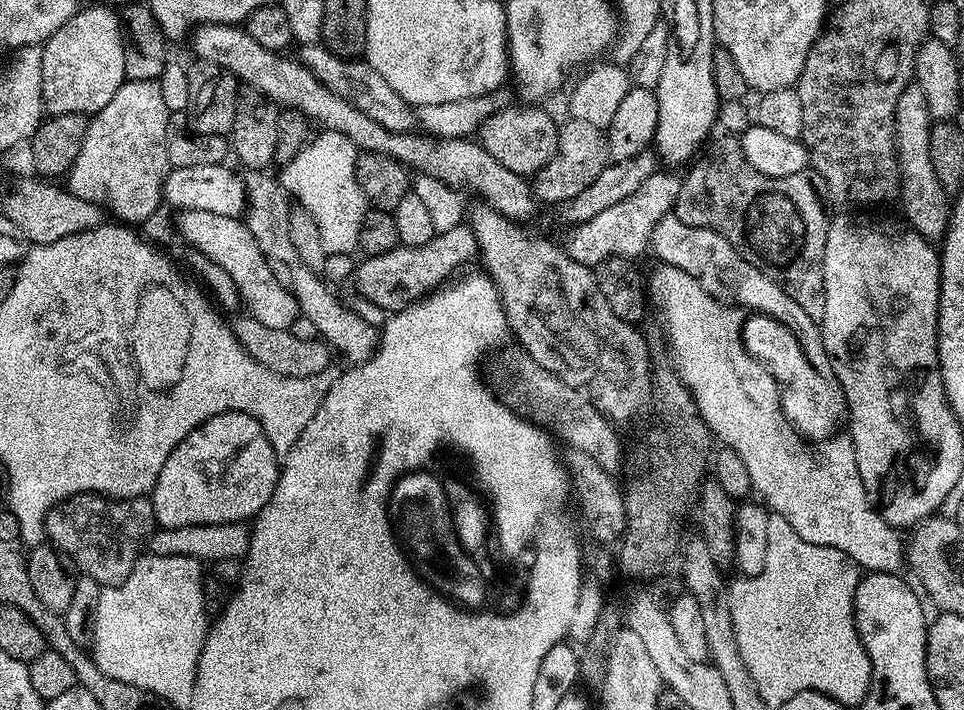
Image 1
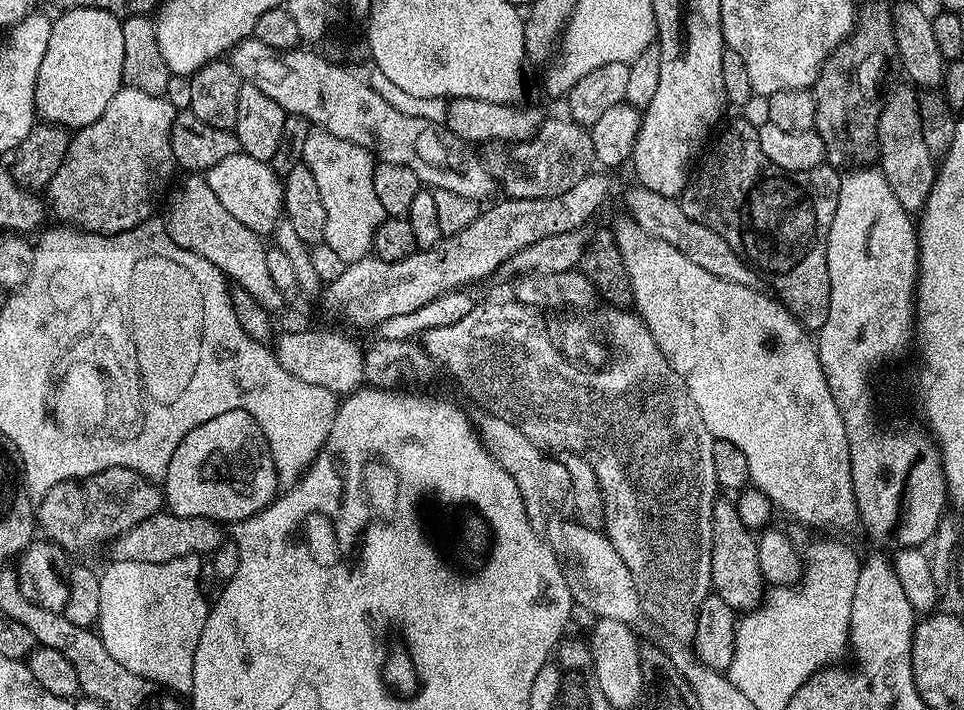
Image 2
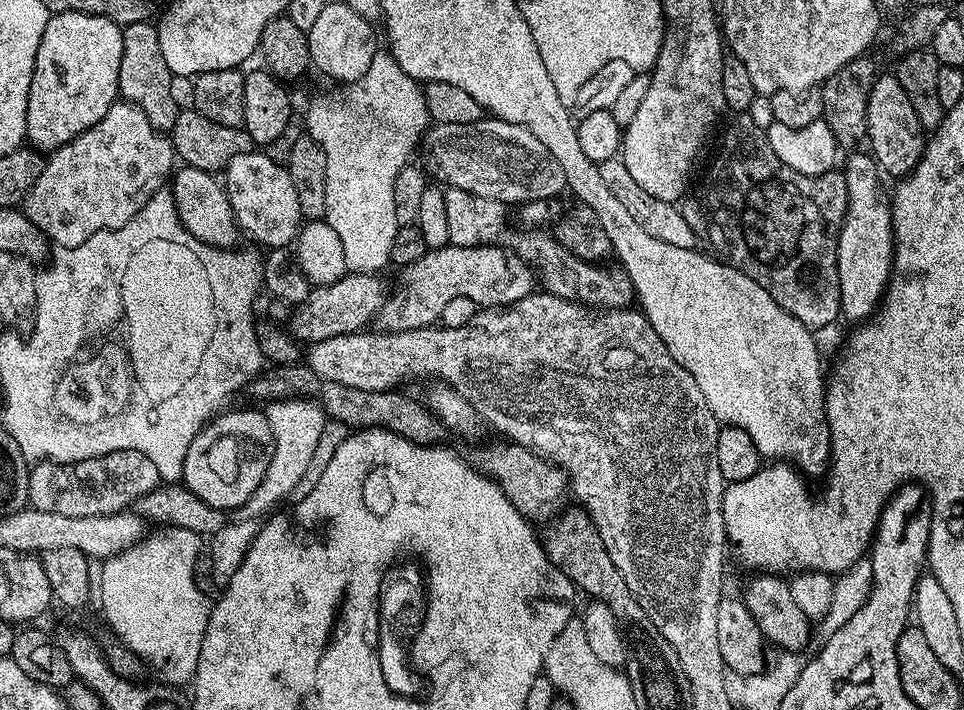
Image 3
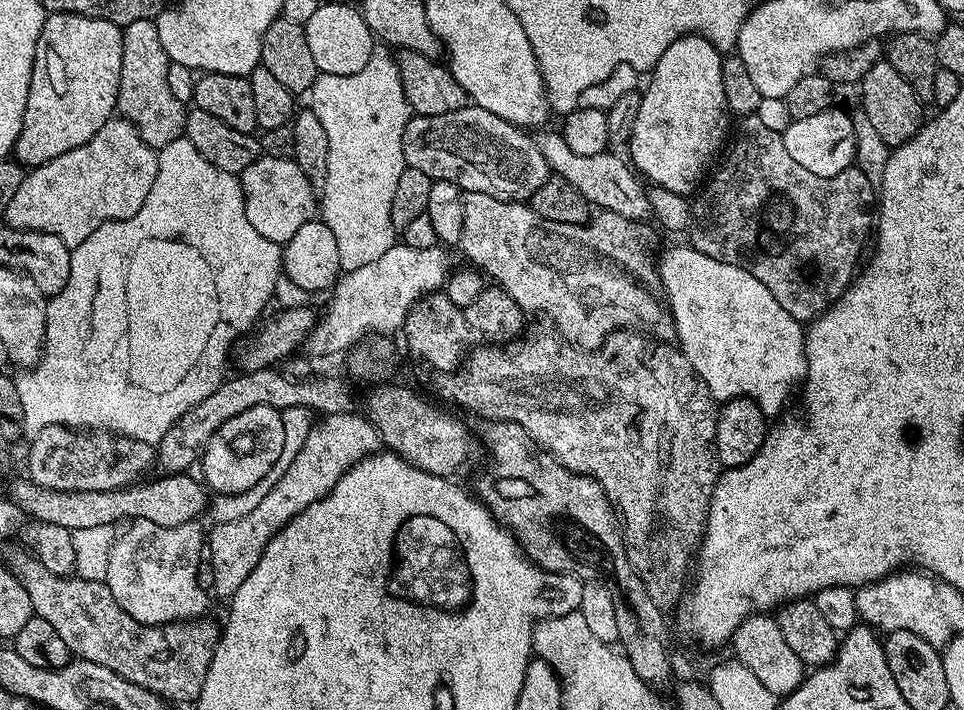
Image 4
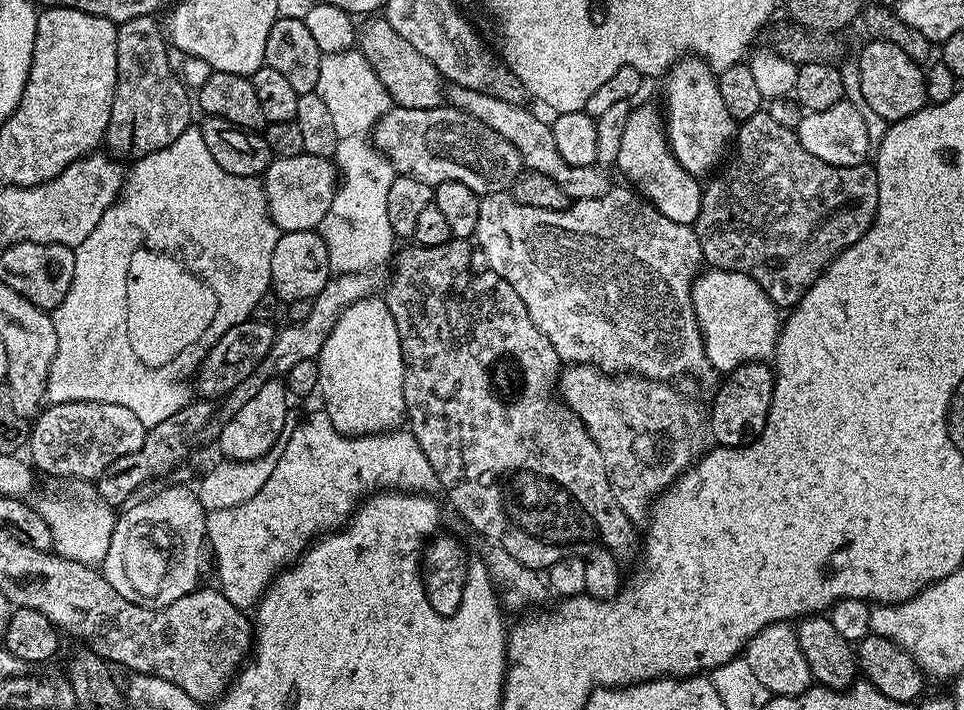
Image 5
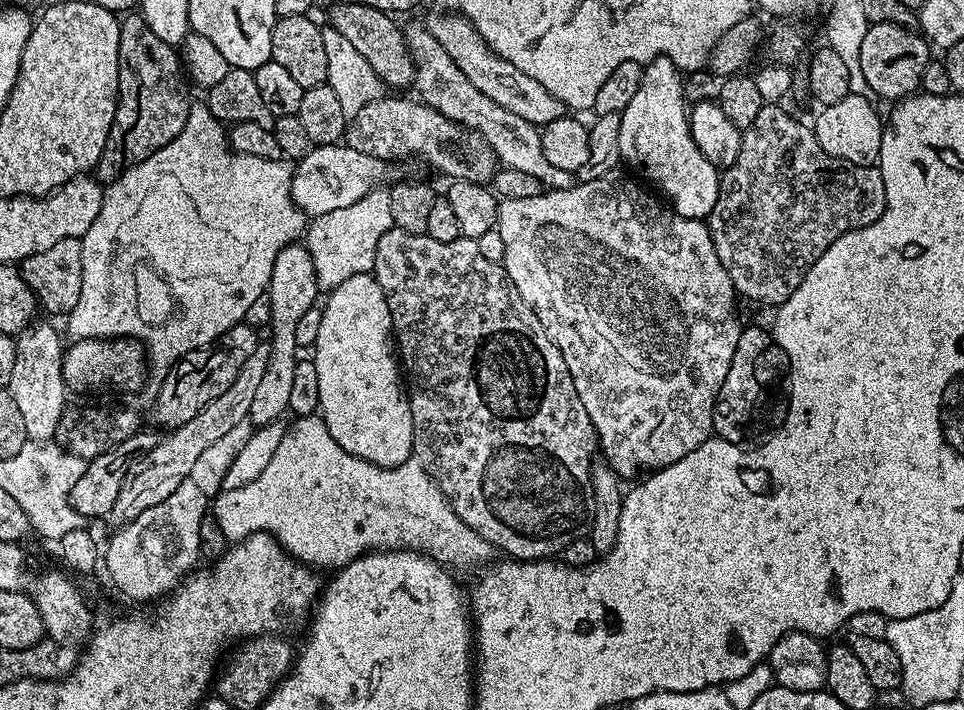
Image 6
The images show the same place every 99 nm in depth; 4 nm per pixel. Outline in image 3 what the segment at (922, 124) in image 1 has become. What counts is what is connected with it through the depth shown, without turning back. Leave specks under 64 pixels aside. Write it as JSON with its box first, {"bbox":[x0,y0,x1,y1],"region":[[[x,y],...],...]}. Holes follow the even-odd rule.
{"bbox":[867,74,926,178],"region":[[[894,74],[877,75],[876,81],[872,84],[870,98],[868,99],[868,134],[867,143],[872,143],[870,147],[871,155],[875,156],[876,163],[881,173],[888,172],[895,178],[903,178],[918,166],[918,162],[924,153],[926,143],[926,133],[924,127],[918,122],[918,114],[914,110],[914,102],[910,102],[910,97],[906,95],[906,90],[902,90],[902,82]]]}

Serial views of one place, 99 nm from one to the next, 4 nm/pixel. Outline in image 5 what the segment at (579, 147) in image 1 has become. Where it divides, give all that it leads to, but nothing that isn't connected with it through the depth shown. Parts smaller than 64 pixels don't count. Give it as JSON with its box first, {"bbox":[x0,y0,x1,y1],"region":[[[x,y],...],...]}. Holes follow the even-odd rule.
{"bbox":[372,106,524,198],"region":[[[393,106],[388,109],[385,116],[372,129],[372,143],[392,163],[393,170],[399,175],[418,178],[418,182],[426,182],[433,186],[442,182],[462,182],[462,186],[470,186],[470,190],[474,190],[477,196],[481,198],[492,196],[495,192],[507,193],[511,189],[512,183],[520,177],[521,171],[524,168],[524,163],[518,154],[518,150],[514,150],[514,146],[510,146],[510,142],[506,142],[506,138],[502,138],[502,134],[498,134],[498,130],[490,130],[490,126],[486,126],[486,122],[478,122],[478,118],[472,118],[470,114],[466,114],[462,110],[451,106],[441,106],[439,108],[431,108],[430,110],[410,110],[409,108],[397,108]]]}

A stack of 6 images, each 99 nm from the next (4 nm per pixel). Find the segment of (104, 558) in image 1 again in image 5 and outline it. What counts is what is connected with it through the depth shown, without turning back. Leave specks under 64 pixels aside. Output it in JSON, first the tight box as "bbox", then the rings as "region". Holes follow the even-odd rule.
{"bbox":[26,400,148,482],"region":[[[79,400],[65,404],[49,403],[35,417],[31,425],[26,452],[32,455],[30,460],[37,473],[45,472],[48,476],[61,476],[64,480],[95,482],[108,469],[110,462],[114,462],[120,456],[134,454],[134,450],[139,450],[147,433],[148,429],[142,426],[142,422],[138,422],[138,418],[130,410],[126,410],[126,406],[114,406],[114,402],[103,404],[93,400]]]}

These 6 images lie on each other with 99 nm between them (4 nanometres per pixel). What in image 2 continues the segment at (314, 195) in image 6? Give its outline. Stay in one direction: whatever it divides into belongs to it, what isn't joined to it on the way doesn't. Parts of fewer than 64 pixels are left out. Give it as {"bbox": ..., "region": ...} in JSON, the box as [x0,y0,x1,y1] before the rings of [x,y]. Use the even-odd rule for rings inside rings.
{"bbox":[206,151,284,238],"region":[[[242,151],[235,152],[230,154],[230,158],[218,162],[218,166],[208,169],[206,179],[215,197],[242,225],[248,226],[261,238],[275,233],[284,216],[284,185],[269,161],[255,160]]]}

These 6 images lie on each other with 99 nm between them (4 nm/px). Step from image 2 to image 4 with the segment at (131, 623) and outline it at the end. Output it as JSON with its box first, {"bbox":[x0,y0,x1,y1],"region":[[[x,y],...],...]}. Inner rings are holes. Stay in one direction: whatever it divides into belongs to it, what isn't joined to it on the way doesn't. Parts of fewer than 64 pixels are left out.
{"bbox":[104,519,209,624],"region":[[[133,519],[128,529],[124,533],[122,531],[115,537],[112,549],[109,552],[109,565],[106,569],[106,576],[104,583],[107,584],[110,594],[114,594],[114,598],[118,602],[118,606],[122,606],[122,610],[126,610],[126,614],[130,614],[130,618],[134,618],[139,624],[163,624],[165,622],[175,622],[177,620],[195,620],[203,617],[204,612],[208,608],[209,593],[200,586],[200,573],[202,565],[200,565],[200,556],[202,560],[202,553],[206,548],[206,536],[202,531],[200,533],[199,523],[193,522],[180,526],[158,526],[155,522],[148,522],[141,519]]]}

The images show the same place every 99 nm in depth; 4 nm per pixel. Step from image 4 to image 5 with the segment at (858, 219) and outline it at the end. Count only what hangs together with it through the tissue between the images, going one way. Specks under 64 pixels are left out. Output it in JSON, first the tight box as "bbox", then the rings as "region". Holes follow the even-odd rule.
{"bbox":[694,110,878,310],"region":[[[768,110],[754,114],[754,118],[737,127],[734,151],[727,164],[717,180],[707,181],[694,225],[704,264],[709,269],[721,268],[754,278],[754,282],[758,282],[758,286],[762,286],[764,293],[776,303],[777,309],[791,310],[824,273],[828,263],[842,250],[854,246],[854,242],[870,230],[878,210],[875,167],[868,162],[858,166],[830,166],[814,158],[814,154],[804,149],[795,131],[775,120]]]}

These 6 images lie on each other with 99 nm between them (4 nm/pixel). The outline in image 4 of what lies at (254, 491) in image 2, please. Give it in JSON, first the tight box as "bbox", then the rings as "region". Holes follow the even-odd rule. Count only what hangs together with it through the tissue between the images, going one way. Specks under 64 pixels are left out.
{"bbox":[200,405,285,494],"region":[[[262,405],[235,415],[215,431],[204,448],[200,467],[204,472],[205,485],[216,494],[248,490],[281,457],[284,442],[285,422],[281,409]]]}

